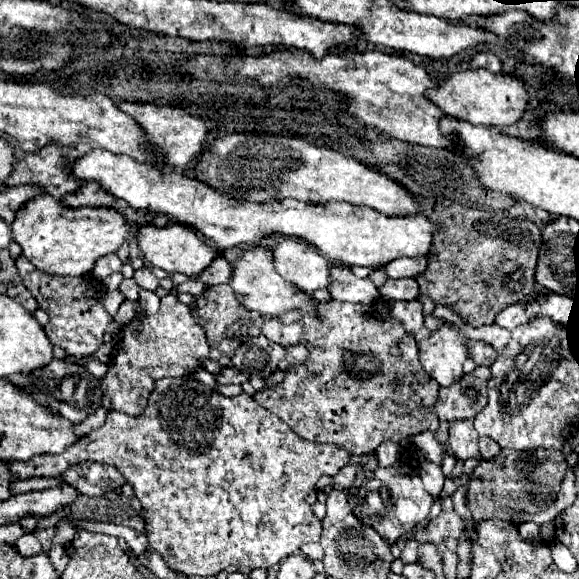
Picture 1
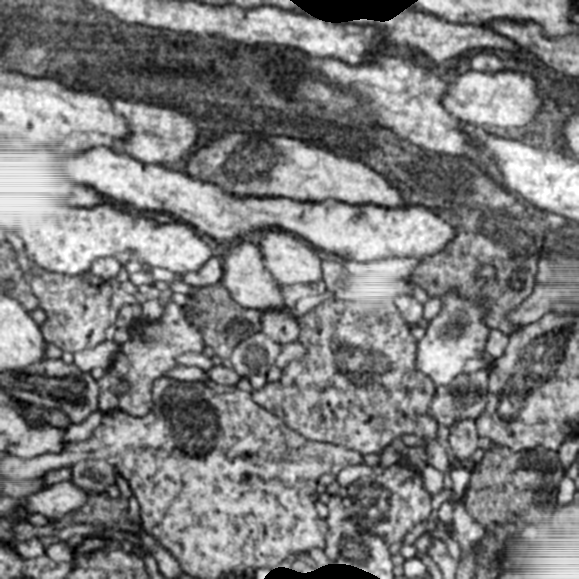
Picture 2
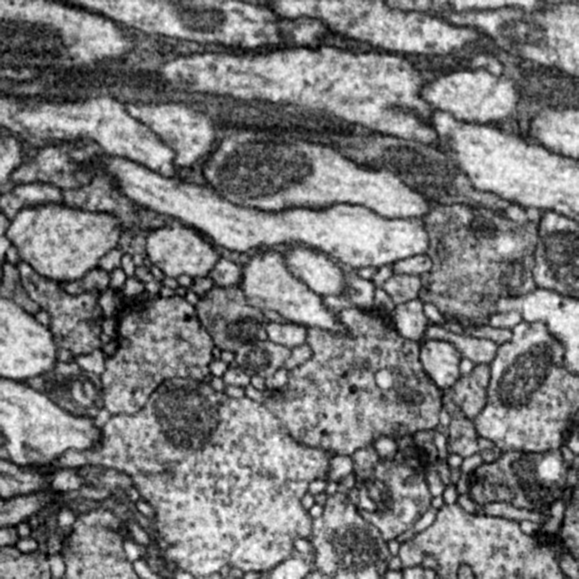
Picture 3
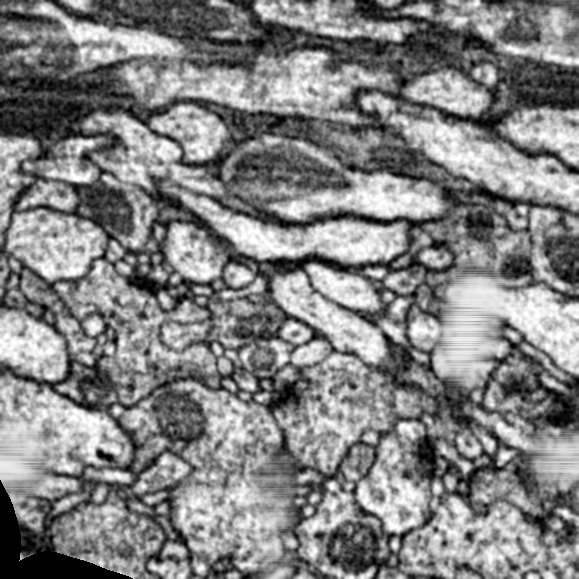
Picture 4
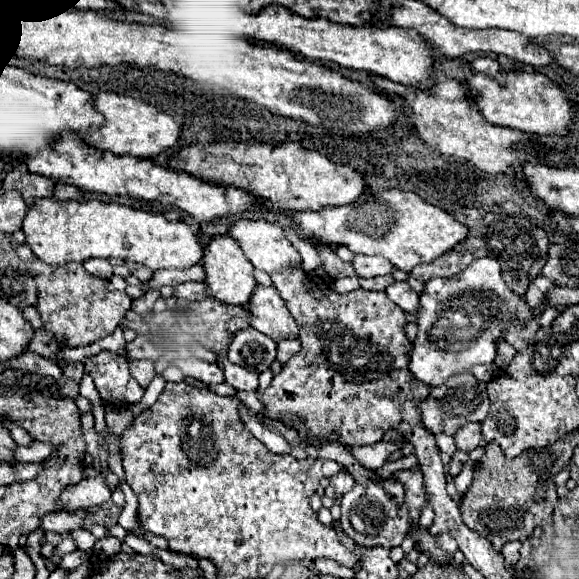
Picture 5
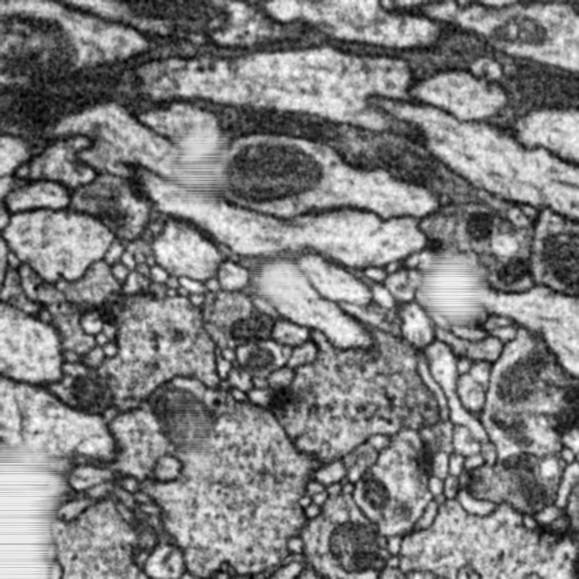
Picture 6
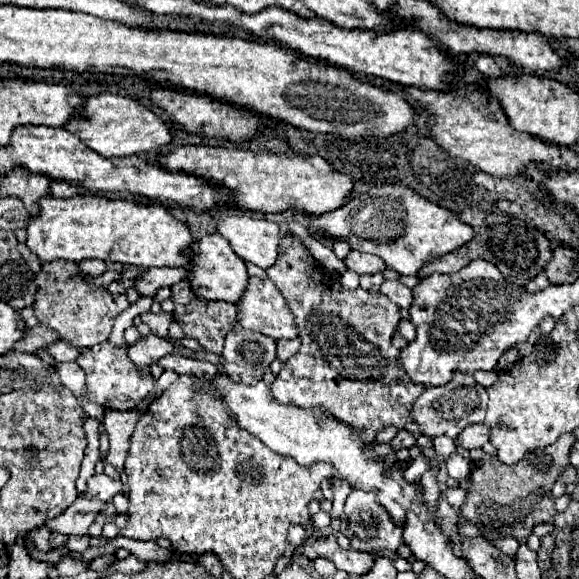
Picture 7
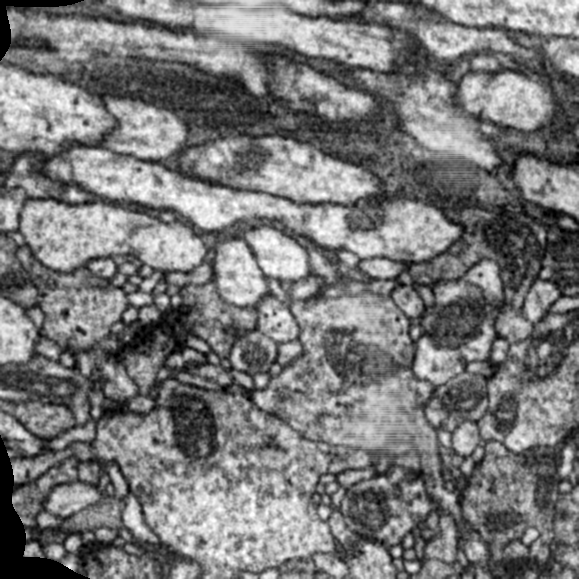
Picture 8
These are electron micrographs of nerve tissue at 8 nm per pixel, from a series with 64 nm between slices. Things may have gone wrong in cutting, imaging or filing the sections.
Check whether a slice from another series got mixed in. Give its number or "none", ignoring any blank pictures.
none

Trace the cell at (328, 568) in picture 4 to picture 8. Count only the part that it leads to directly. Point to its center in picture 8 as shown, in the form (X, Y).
(370, 565)

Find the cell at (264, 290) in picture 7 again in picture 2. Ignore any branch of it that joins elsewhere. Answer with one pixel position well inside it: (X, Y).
(281, 327)

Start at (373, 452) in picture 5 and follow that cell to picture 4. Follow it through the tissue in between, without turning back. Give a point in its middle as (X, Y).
(233, 506)

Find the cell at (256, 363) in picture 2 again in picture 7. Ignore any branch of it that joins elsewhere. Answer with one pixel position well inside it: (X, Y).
(249, 349)

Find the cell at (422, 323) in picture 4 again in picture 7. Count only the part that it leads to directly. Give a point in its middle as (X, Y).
(399, 293)

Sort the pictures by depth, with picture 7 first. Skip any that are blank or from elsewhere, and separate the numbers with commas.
7, 5, 8, 2, 1, 3, 6, 4

